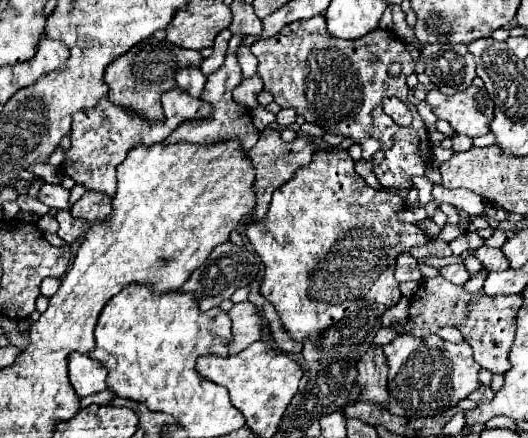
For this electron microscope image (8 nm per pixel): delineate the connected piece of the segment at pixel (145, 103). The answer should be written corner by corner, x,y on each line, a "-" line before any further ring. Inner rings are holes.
147,38
141,44
133,46
121,58
117,58
111,68
105,70
105,82
109,84
109,100
115,106
123,106
125,110
145,118
145,120
163,120
161,110
161,94
173,88
177,72
191,66
201,66
201,54
169,44
167,40
159,42
155,38

